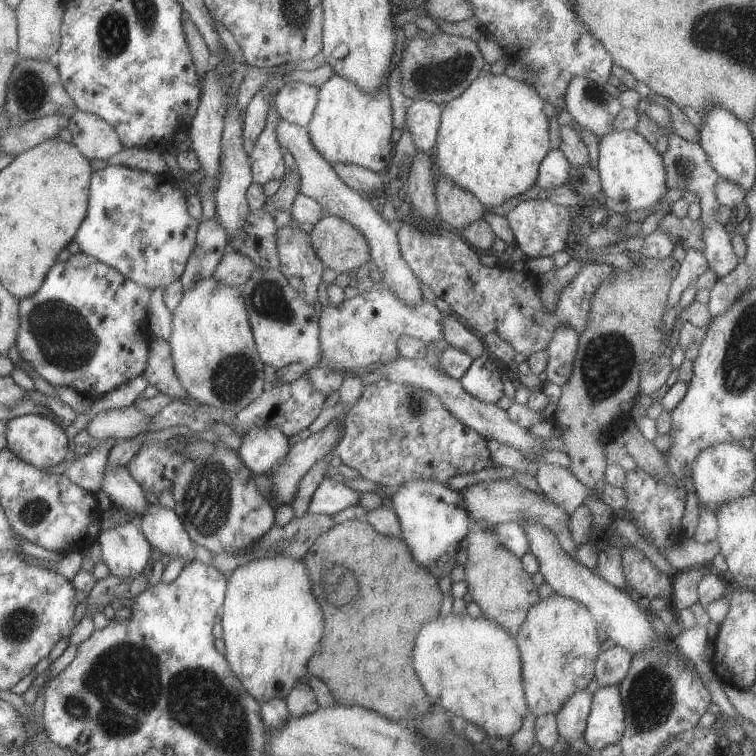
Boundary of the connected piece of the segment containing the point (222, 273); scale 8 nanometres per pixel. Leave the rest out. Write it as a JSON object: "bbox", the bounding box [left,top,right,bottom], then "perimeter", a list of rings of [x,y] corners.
{"bbox":[212,249,256,288],"perimeter":[[[228,249],[212,277],[226,286],[241,288],[254,269],[256,266],[250,258],[241,252]]]}

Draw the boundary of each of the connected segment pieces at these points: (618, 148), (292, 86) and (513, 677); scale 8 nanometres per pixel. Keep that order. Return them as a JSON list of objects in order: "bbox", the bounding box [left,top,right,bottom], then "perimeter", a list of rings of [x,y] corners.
[{"bbox":[598,129,668,215],"perimeter":[[[614,129],[599,141],[598,170],[605,206],[611,213],[626,215],[632,210],[655,206],[665,198],[668,190],[667,172],[661,155],[635,130]]]},{"bbox":[276,80,319,128],"perimeter":[[[291,80],[277,92],[276,108],[285,121],[308,128],[318,99],[319,87]]]},{"bbox":[414,612,531,740],"perimeter":[[[451,612],[446,618],[440,616],[428,622],[416,638],[414,666],[432,704],[474,723],[476,727],[486,731],[488,738],[510,740],[522,728],[524,718],[531,713],[525,697],[518,643],[503,626],[484,616],[475,619],[468,614],[457,615]]]}]

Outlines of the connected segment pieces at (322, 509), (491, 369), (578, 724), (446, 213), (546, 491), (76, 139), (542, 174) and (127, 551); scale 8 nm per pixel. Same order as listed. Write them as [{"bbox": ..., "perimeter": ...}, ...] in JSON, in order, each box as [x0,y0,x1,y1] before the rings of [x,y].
[{"bbox":[309,476,363,515],"perimeter":[[[325,476],[312,495],[309,512],[333,515],[362,501],[363,495],[358,491]]]},{"bbox":[459,353,505,404],"perimeter":[[[486,353],[473,359],[466,374],[463,374],[459,381],[464,390],[474,398],[485,403],[497,404],[505,396],[504,378],[494,360]]]},{"bbox":[556,688,592,745],"perimeter":[[[586,688],[573,694],[570,700],[561,706],[556,714],[561,741],[572,745],[574,741],[584,738],[592,699],[592,694]]]},{"bbox":[436,170,486,232],"perimeter":[[[437,170],[436,196],[440,220],[450,224],[455,232],[462,232],[486,213],[485,206],[472,194],[460,188],[451,178]]]},{"bbox":[535,463,602,515],"perimeter":[[[539,463],[535,477],[543,494],[569,515],[584,504],[588,495],[602,497],[602,494],[585,487],[570,469],[557,464]]]},{"bbox":[69,110,124,160],"perimeter":[[[76,110],[69,118],[69,130],[72,142],[89,160],[108,160],[124,147],[116,129],[94,113]]]},{"bbox":[537,149,573,189],"perimeter":[[[552,149],[541,162],[537,184],[543,189],[553,189],[569,182],[573,165],[559,149]]]},{"bbox":[96,522,152,578],"perimeter":[[[136,522],[126,523],[112,530],[100,530],[96,540],[101,546],[101,557],[108,566],[110,574],[125,578],[134,578],[137,574],[146,572],[152,562],[152,547]]]}]

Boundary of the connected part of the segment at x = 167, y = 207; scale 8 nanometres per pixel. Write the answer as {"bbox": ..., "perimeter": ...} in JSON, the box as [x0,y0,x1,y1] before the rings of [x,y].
{"bbox":[74,165,200,289],"perimeter":[[[107,165],[92,173],[88,212],[76,233],[74,242],[82,253],[89,254],[134,282],[155,289],[177,283],[196,246],[200,221],[188,213],[187,196],[173,176],[152,174],[124,165]]]}

